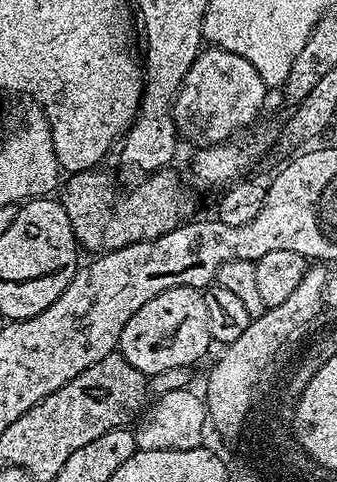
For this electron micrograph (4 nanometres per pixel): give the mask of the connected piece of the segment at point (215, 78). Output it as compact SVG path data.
M210 46L199 52L184 78L178 97L174 99L174 125L178 128L179 137L183 141L191 140L194 146L223 144L255 123L253 120L266 104L266 95L268 89L264 78L256 74L252 62L240 54Z

